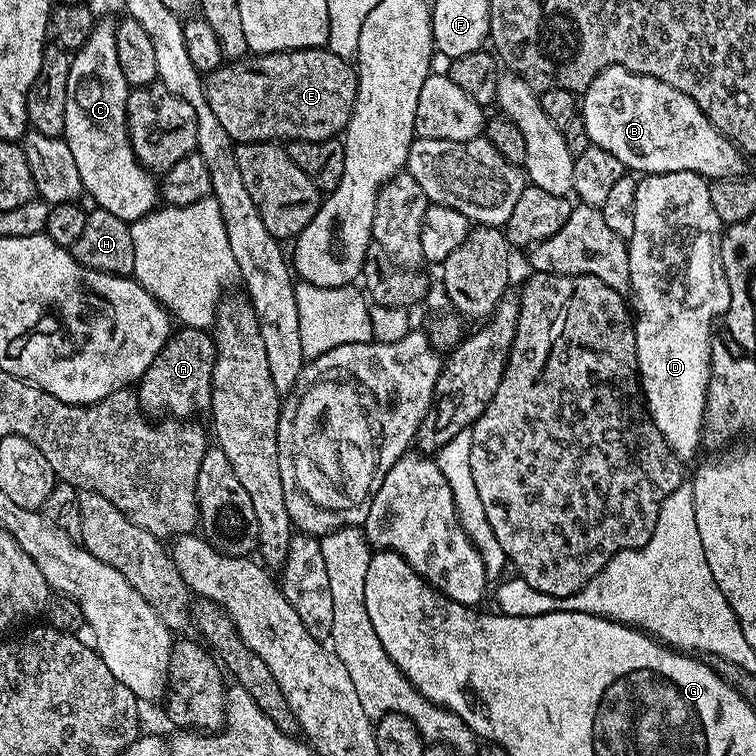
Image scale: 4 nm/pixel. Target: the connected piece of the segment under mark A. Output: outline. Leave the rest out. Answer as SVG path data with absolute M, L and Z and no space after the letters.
M177 327L166 346L154 358L146 374L138 381L140 411L152 418L192 418L195 412L207 413L212 406L212 375L216 361L216 341L203 328Z

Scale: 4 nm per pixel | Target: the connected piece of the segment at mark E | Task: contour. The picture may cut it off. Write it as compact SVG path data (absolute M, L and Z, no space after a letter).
M327 47L270 52L229 61L204 78L204 95L214 118L225 127L233 143L257 144L326 141L339 137L353 112L357 94L357 69Z

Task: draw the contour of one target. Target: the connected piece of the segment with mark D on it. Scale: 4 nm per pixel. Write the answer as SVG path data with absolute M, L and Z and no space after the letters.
M693 172L645 175L634 198L634 234L626 241L630 258L630 308L636 326L636 371L648 415L682 462L702 448L708 377L712 371L712 323L728 311L728 280L720 263L722 225L710 202L709 181Z

